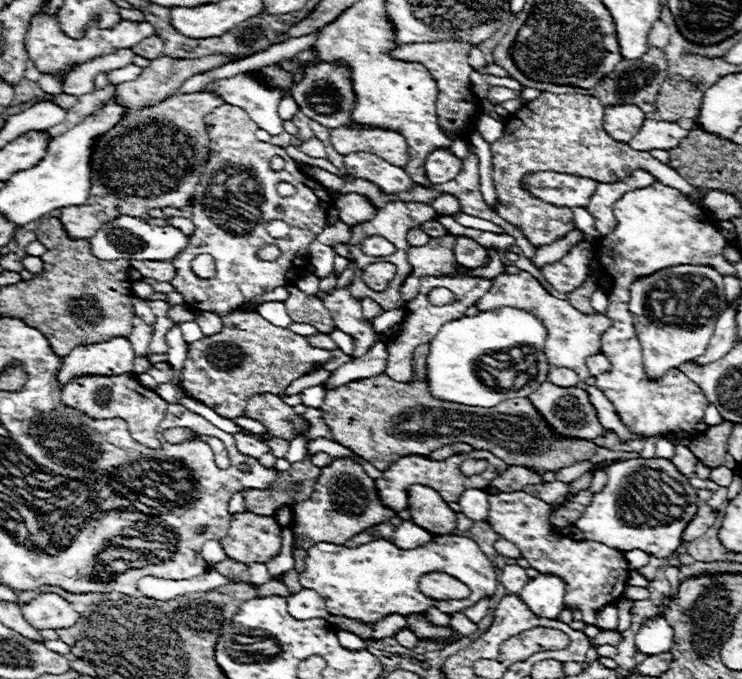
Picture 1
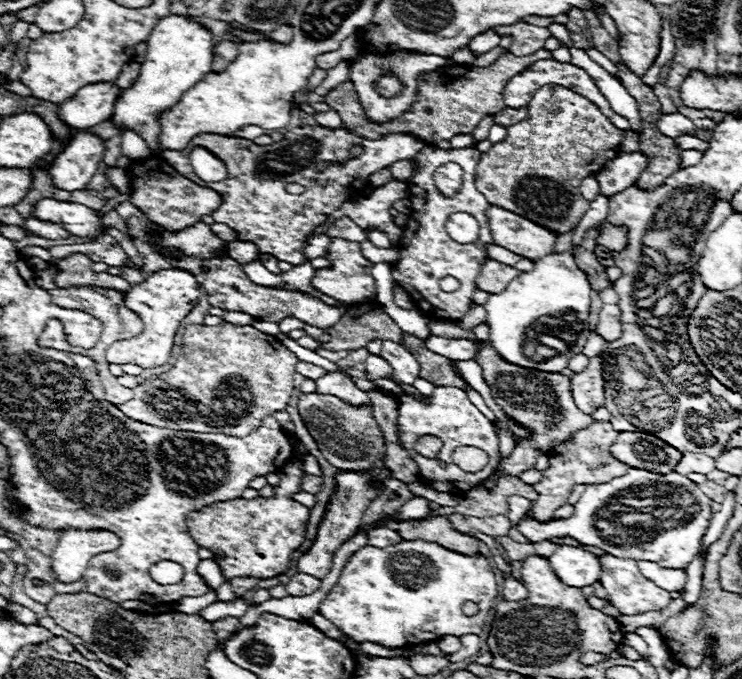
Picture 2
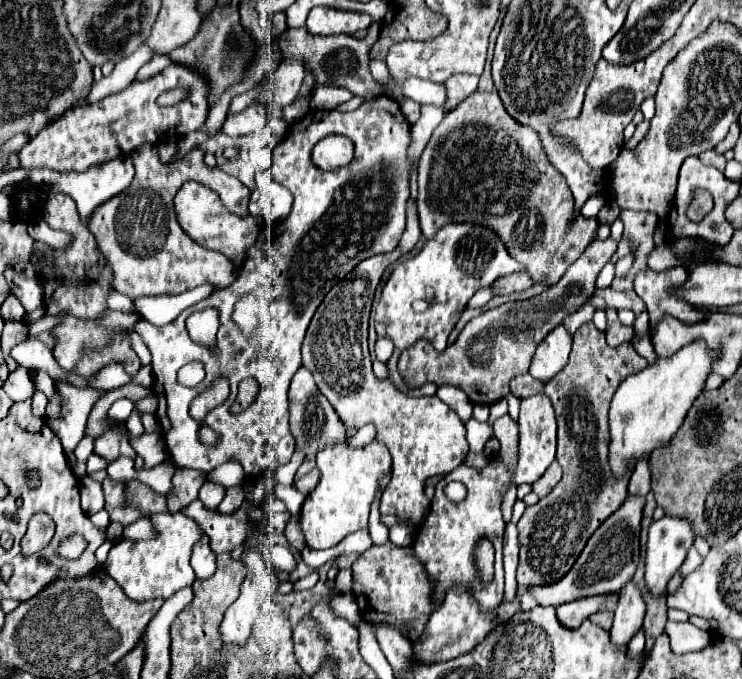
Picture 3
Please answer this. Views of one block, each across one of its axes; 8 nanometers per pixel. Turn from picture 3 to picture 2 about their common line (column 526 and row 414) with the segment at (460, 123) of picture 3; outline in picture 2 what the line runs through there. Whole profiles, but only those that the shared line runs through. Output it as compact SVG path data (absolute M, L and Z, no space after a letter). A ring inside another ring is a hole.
M222 322L220 326L186 326L182 336L182 352L176 360L176 366L166 374L152 376L138 388L134 388L134 400L118 406L132 420L170 428L170 430L188 430L188 432L210 432L238 436L248 434L252 426L252 414L274 414L288 406L292 394L292 376L298 356L290 352L276 336L264 334L254 326L234 326ZM238 398L252 398L256 406L248 406L246 412L238 410Z

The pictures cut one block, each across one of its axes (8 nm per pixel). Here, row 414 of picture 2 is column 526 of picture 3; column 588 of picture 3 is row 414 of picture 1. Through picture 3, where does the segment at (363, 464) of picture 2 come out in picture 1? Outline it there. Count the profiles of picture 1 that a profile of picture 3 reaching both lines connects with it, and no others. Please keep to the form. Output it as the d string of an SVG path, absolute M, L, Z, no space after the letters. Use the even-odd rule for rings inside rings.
M256 394L246 404L246 416L266 426L270 436L282 436L290 440L294 430L304 428L302 416L282 402L276 394Z

